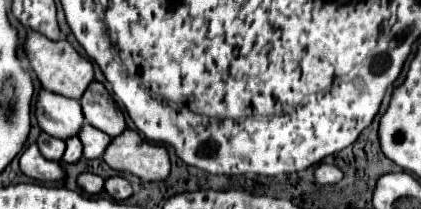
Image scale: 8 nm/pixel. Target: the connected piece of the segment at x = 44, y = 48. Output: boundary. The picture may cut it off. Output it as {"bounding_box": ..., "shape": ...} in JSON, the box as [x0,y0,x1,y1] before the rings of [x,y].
{"bounding_box":[26,30,94,100],"shape":[[[28,30],[26,54],[28,54],[30,66],[34,68],[34,72],[36,72],[38,80],[42,82],[44,90],[50,90],[54,94],[80,100],[82,94],[86,92],[88,84],[94,80],[94,66],[92,66],[92,62],[88,58],[80,56],[66,40],[52,42],[52,40],[44,38],[42,34],[38,34],[34,30]]]}

